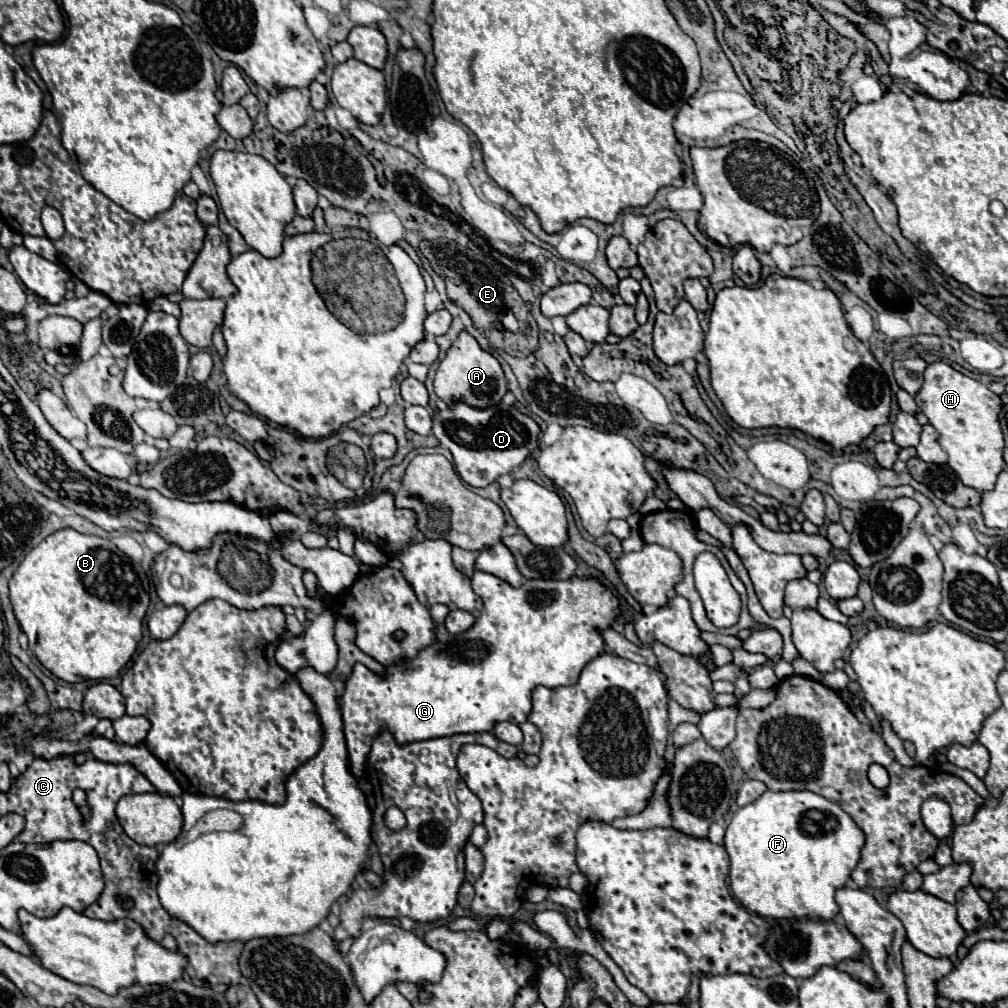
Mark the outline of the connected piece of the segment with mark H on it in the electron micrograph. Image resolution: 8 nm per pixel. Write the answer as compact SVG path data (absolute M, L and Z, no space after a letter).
M933 362L925 370L925 382L915 396L917 406L929 418L929 424L937 430L939 444L949 454L949 466L957 472L965 486L979 492L995 486L997 474L1003 470L1003 432L999 426L999 412L1003 408L1001 398L989 390L989 386L963 376L947 362Z

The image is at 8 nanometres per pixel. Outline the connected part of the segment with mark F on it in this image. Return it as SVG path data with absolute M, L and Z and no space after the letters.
M787 790L787 792L763 792L751 804L739 808L725 832L725 850L731 860L729 886L735 898L747 910L763 918L819 918L833 920L839 912L835 892L845 888L847 878L861 858L865 844L863 830L853 818L835 802L809 792L809 790Z

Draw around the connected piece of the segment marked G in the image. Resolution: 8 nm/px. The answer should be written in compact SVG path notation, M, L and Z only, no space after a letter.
M477 570L471 578L471 586L483 600L483 610L471 630L453 636L449 644L435 642L429 648L423 648L413 660L389 666L389 674L385 674L385 678L375 676L363 664L353 666L347 680L347 690L343 692L341 714L343 732L347 722L345 734L351 772L357 778L363 776L367 754L379 726L393 732L399 744L409 744L453 734L491 732L493 726L503 720L515 724L527 722L531 714L533 688L573 686L579 678L579 670L583 670L587 662L601 656L605 650L603 636L597 628L607 630L621 616L619 598L605 584L601 584L599 578L573 576L573 580L525 580L521 588L513 588L497 576Z

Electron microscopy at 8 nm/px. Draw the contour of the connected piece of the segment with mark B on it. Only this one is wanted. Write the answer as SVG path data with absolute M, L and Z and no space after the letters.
M65 528L65 530L57 530L53 532L51 536L47 536L41 544L37 544L27 556L25 560L21 562L21 566L17 568L17 572L13 574L11 582L9 582L9 598L11 598L11 604L13 604L13 612L15 612L15 618L19 622L19 626L23 628L23 632L27 634L29 638L29 646L33 650L33 654L37 656L37 660L47 668L51 670L57 678L65 680L65 682L79 682L79 676L81 678L89 678L89 680L107 680L107 678L115 678L121 668L127 666L127 662L131 660L131 656L135 654L137 650L137 644L141 642L141 636L143 636L143 618L145 618L145 612L149 608L149 580L145 576L145 570L141 568L141 564L135 564L127 554L123 554L111 540L105 540L105 538L99 538L99 536L87 536L87 534L81 534L77 530L71 530L71 528Z

